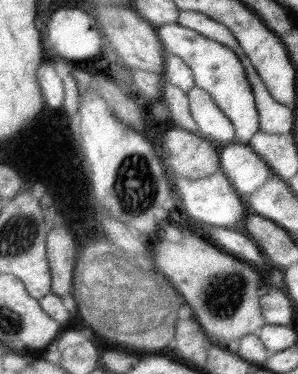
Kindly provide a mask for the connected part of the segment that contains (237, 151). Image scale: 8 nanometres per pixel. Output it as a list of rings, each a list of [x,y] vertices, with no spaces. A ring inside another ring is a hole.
[[[242,143],[222,145],[220,151],[220,171],[228,177],[230,185],[238,191],[238,195],[250,195],[256,187],[260,187],[270,175],[268,163],[254,153],[252,147]]]

